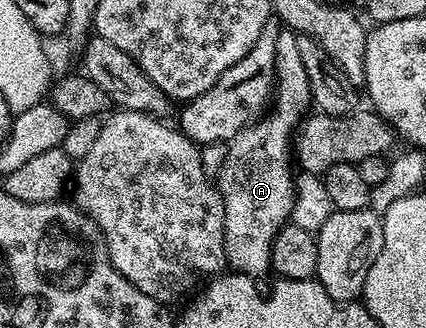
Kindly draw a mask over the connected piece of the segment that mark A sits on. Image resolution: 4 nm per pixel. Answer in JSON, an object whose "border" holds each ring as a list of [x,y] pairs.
{"border":[[[279,30],[274,55],[276,90],[272,95],[272,110],[255,118],[229,140],[226,156],[218,167],[218,179],[216,175],[216,186],[224,205],[226,261],[240,275],[259,277],[271,270],[270,246],[292,213],[292,136],[312,107],[308,73],[304,73],[304,61],[300,61],[298,36],[296,31]]]}

